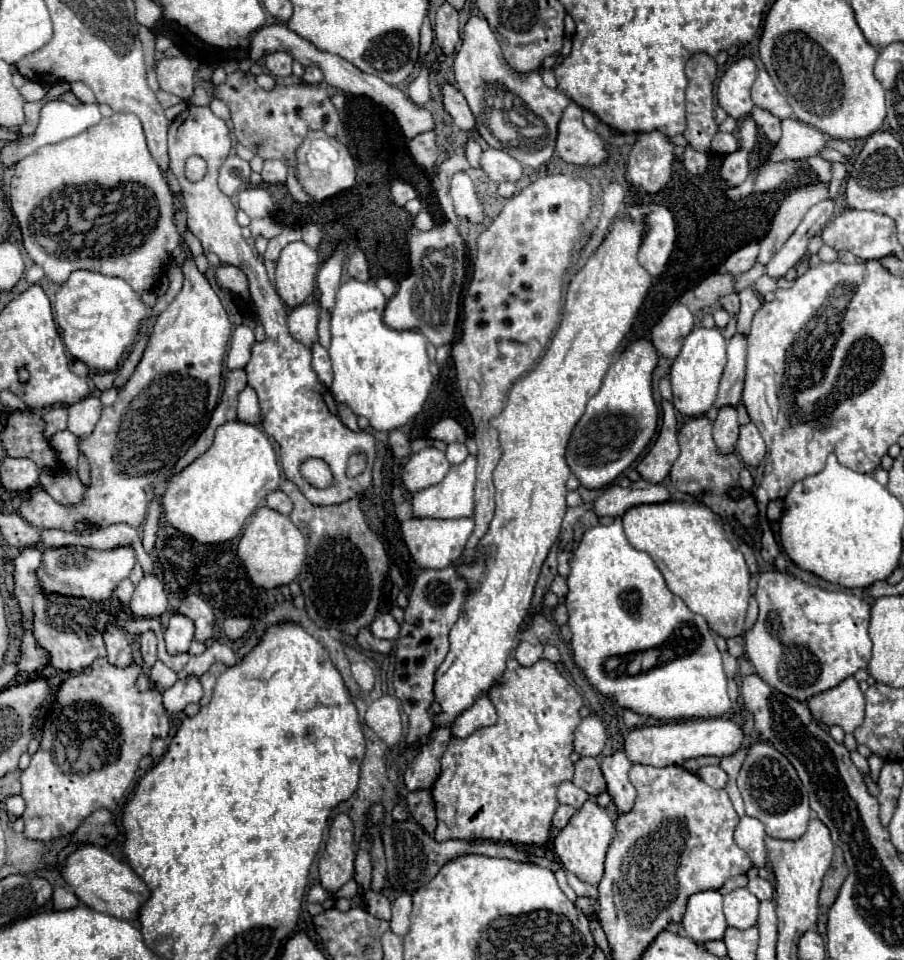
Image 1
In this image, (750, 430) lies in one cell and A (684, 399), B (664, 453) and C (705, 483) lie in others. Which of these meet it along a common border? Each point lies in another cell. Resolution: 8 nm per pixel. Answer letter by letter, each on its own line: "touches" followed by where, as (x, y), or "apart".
A: apart
B: apart
C: touches (739, 457)

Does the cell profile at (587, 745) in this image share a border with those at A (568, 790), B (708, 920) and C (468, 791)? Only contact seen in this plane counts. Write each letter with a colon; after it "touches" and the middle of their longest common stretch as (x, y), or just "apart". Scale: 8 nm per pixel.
A: apart
B: apart
C: touches (574, 735)

